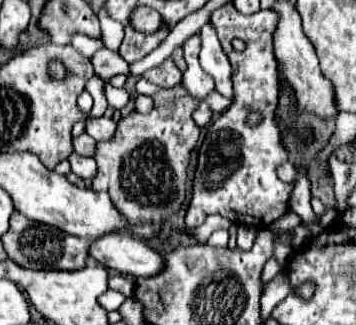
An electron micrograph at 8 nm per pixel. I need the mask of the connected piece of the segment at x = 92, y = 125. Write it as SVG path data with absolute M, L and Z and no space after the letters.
M102 116L102 118L98 118L98 120L88 122L86 132L88 132L96 142L100 142L100 140L110 140L110 136L114 136L114 132L116 132L116 124L114 124L112 120L108 120L108 118Z

